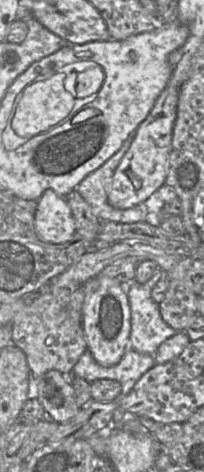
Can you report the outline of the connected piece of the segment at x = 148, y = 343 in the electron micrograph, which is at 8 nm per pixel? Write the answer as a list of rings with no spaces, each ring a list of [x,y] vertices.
[[[157,266],[153,276],[146,283],[140,284],[133,279],[125,285],[130,307],[129,347],[139,353],[155,355],[165,340],[180,332],[163,320],[159,304],[151,297],[153,287],[163,274]]]

